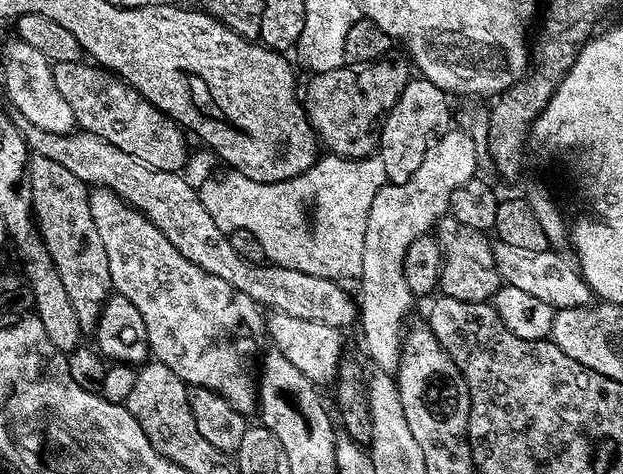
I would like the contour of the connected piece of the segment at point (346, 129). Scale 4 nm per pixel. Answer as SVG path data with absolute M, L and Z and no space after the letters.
M383 58L368 64L347 64L327 72L315 72L310 93L304 96L306 119L321 143L331 153L349 160L375 155L382 124L396 106L404 86L412 78L412 68L402 60Z

